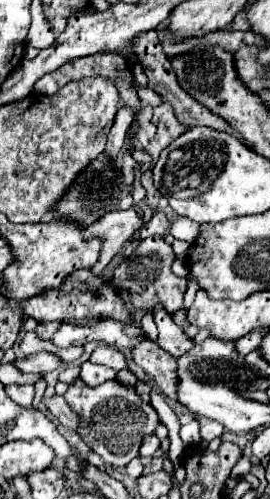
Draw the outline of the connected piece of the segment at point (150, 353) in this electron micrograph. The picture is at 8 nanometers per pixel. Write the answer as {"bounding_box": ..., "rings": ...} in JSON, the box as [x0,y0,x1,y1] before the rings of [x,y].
{"bounding_box":[134,338,178,402],"rings":[[[148,338],[142,340],[142,344],[134,346],[134,362],[144,368],[148,376],[152,376],[158,384],[158,388],[174,402],[176,400],[176,384],[178,384],[178,364],[172,360],[158,344],[150,342]]]}

